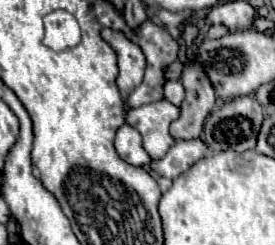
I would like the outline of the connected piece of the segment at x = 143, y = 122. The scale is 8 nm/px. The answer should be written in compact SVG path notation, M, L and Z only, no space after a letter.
M156 101L140 107L126 109L126 123L140 131L145 151L152 159L162 159L174 145L170 123L180 115L178 107L170 101Z

